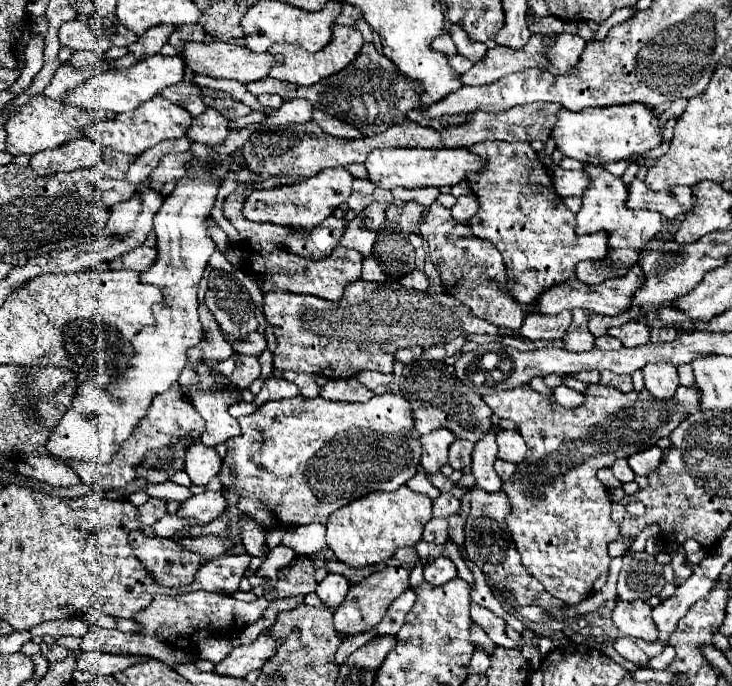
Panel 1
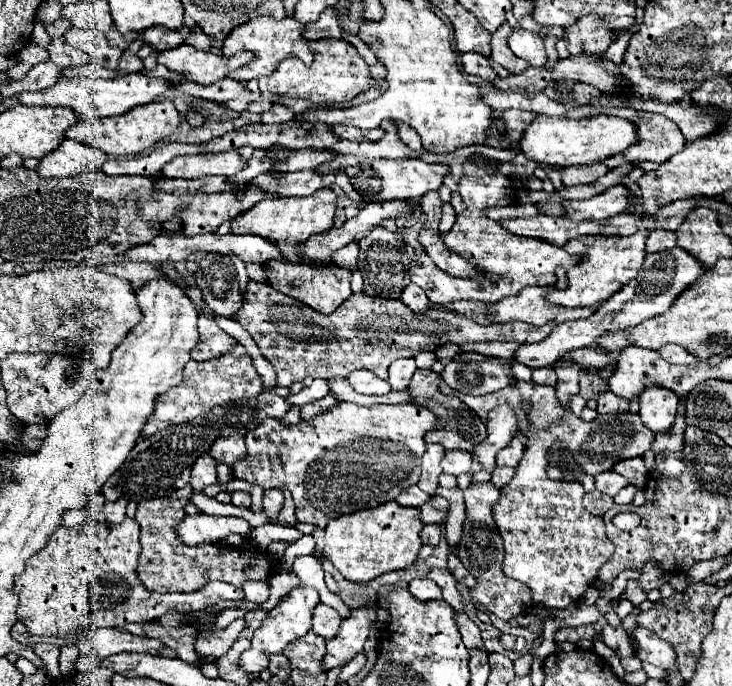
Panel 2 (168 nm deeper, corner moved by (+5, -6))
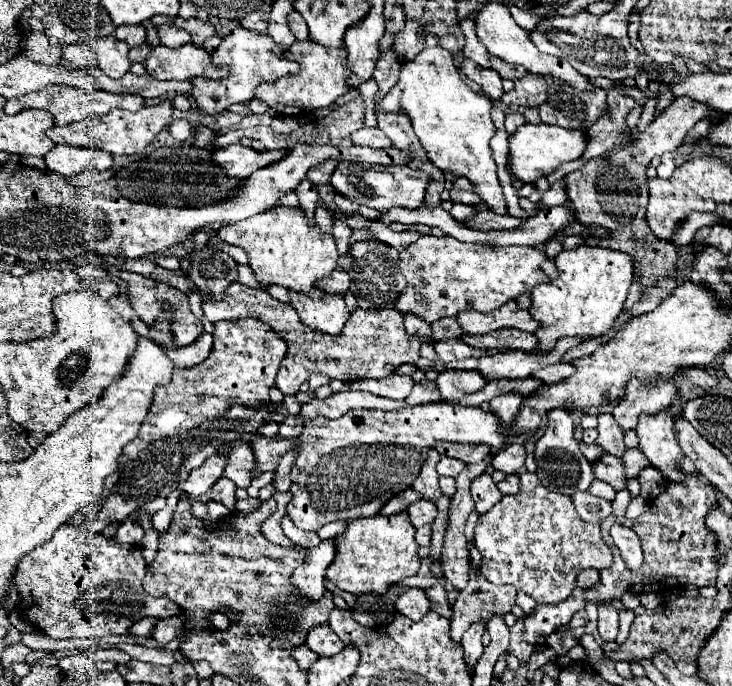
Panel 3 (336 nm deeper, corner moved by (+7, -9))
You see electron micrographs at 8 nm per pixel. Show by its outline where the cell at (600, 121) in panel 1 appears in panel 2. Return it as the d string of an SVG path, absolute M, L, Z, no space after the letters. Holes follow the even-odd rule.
M537 115L525 129L519 147L523 155L539 165L569 167L569 165L589 165L599 163L613 153L625 151L629 145L637 143L637 129L631 121L611 115L599 115L591 119L555 119Z

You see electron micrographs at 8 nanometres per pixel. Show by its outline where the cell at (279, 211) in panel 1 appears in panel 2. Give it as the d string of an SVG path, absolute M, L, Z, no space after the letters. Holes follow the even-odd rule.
M321 189L309 197L277 197L277 199L261 201L261 205L255 205L255 209L249 209L249 213L241 213L241 217L235 217L231 221L231 233L265 237L279 247L279 253L283 255L285 261L317 267L315 261L303 257L295 247L299 243L305 243L311 235L325 233L333 227L335 201L337 201L337 195L331 189Z

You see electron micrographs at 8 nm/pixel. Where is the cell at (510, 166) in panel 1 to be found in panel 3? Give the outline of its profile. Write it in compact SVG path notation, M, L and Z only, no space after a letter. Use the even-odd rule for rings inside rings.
M421 236L415 244L411 244L407 250L399 256L399 268L403 276L407 278L407 290L399 296L395 302L395 308L399 312L413 312L421 316L427 322L435 322L445 316L457 316L461 310L479 310L479 312L491 312L499 306L503 306L509 300L515 300L519 292L531 292L537 284L547 282L547 274L543 272L541 264L549 260L549 256L539 248L527 248L527 246L485 246L485 244L465 244L465 242L453 242L449 236Z

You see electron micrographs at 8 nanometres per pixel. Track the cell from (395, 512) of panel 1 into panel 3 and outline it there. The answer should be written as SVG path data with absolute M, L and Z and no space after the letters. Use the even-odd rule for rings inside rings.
M407 512L347 522L345 532L333 540L337 552L325 576L331 582L335 582L337 588L351 592L355 596L367 592L375 592L377 596L381 596L387 592L391 584L407 576L413 576L419 570L419 556L417 556L419 544L415 542L415 528L409 522Z

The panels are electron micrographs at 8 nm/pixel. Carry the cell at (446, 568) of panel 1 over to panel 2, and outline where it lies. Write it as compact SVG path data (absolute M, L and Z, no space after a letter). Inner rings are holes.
M413 579L409 583L409 591L417 601L433 601L433 599L443 599L441 597L441 587L431 581L431 579Z

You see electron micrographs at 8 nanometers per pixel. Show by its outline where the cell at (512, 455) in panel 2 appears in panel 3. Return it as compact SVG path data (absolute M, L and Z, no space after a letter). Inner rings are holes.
M513 442L507 448L499 450L491 460L493 468L501 470L505 474L517 474L517 470L523 466L523 462L525 462L525 448L519 442Z

